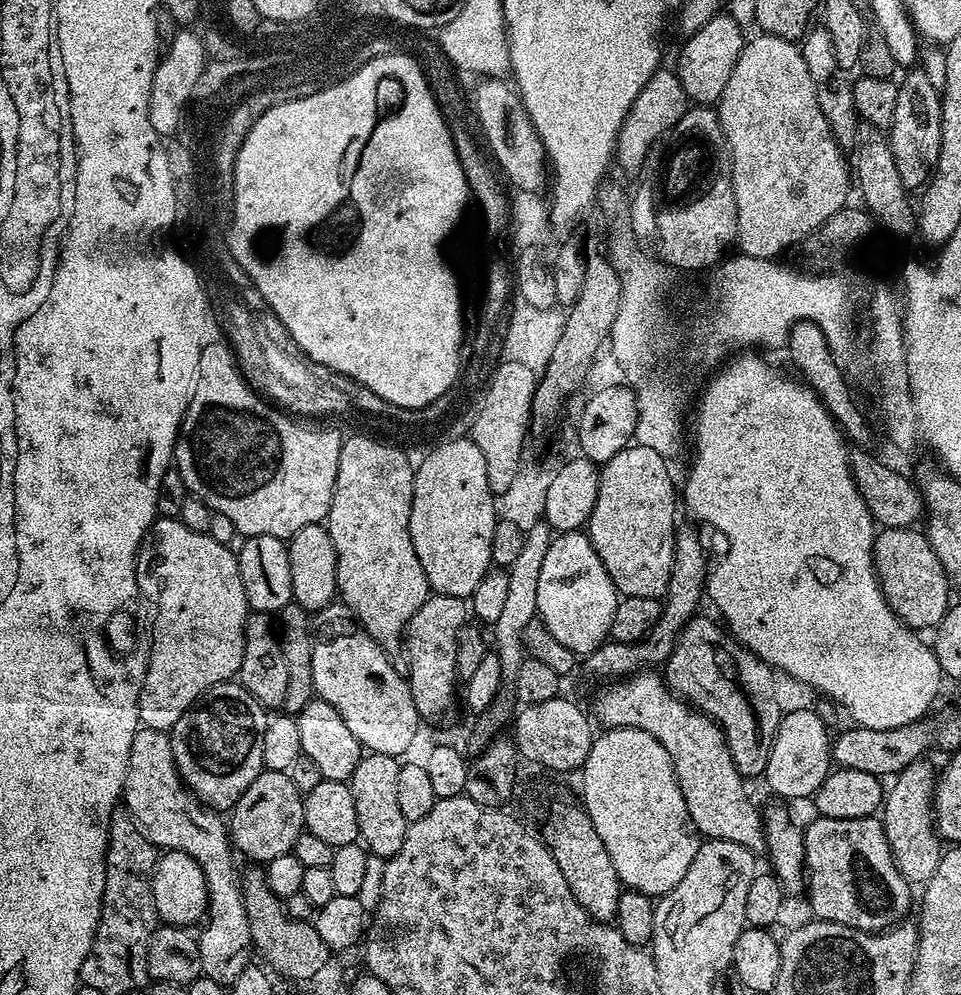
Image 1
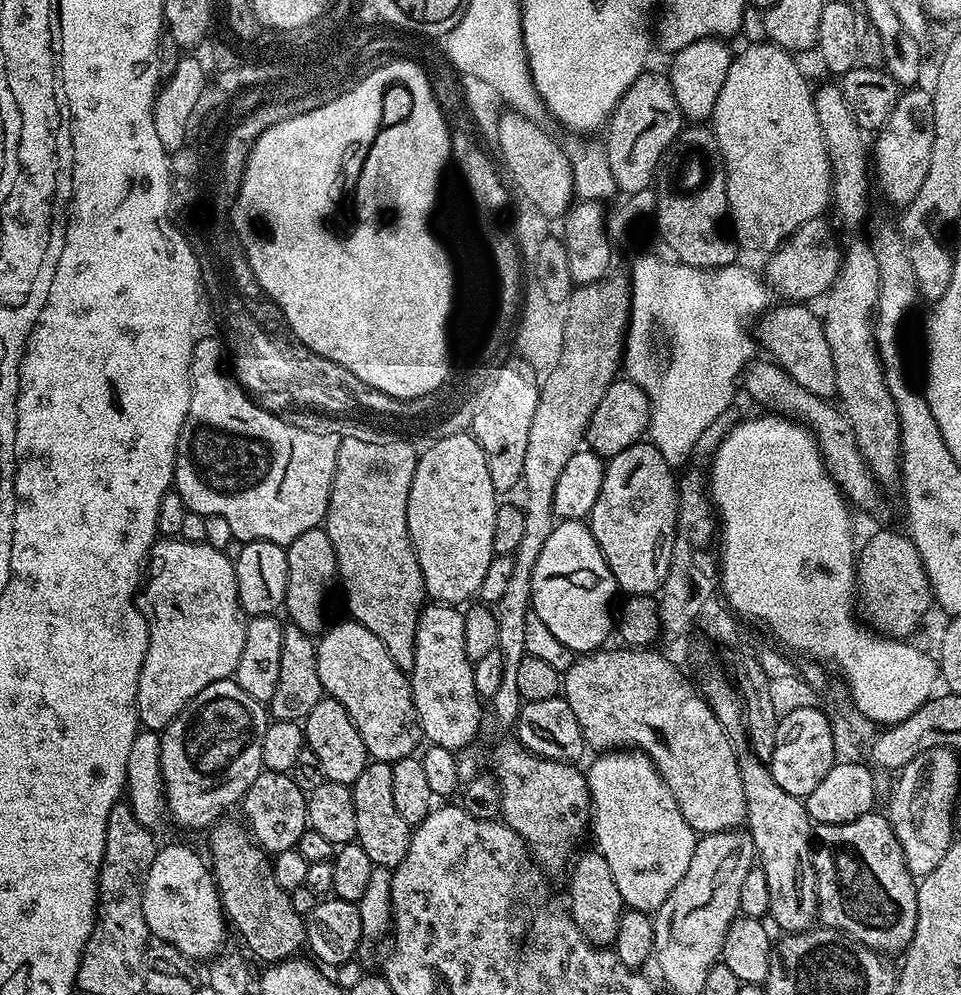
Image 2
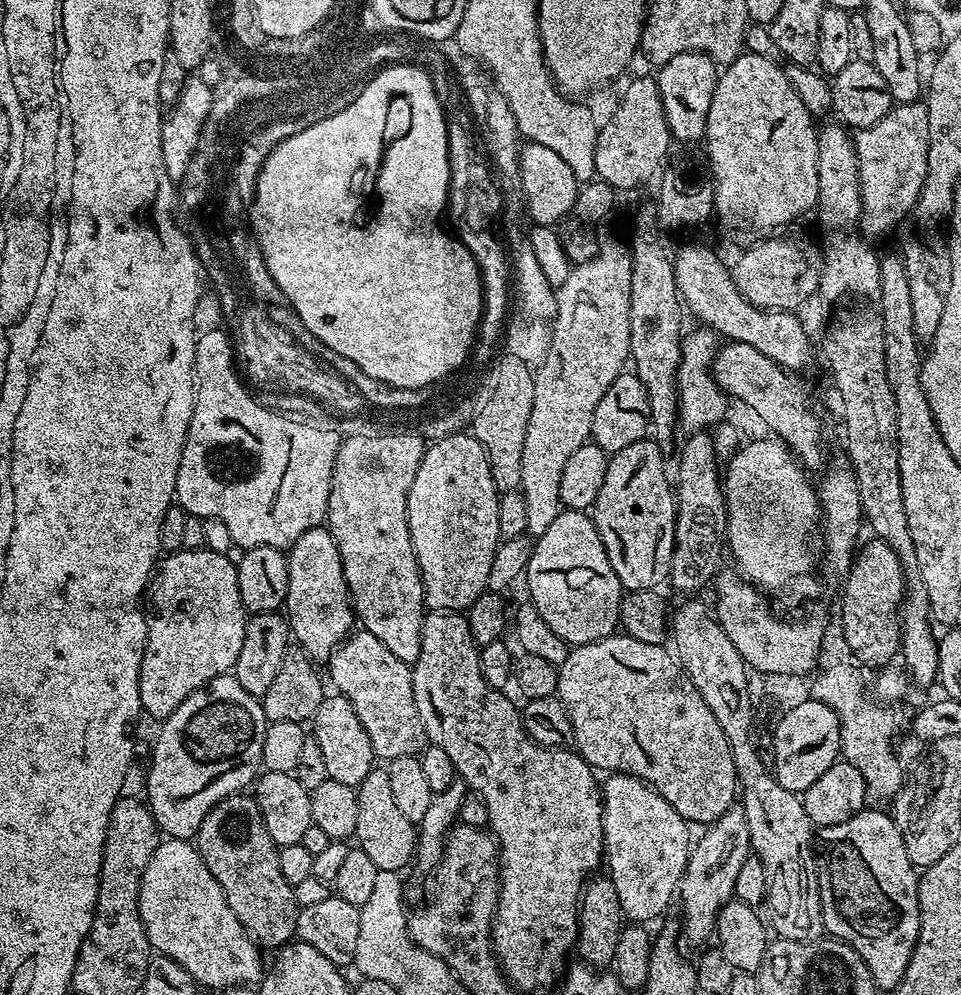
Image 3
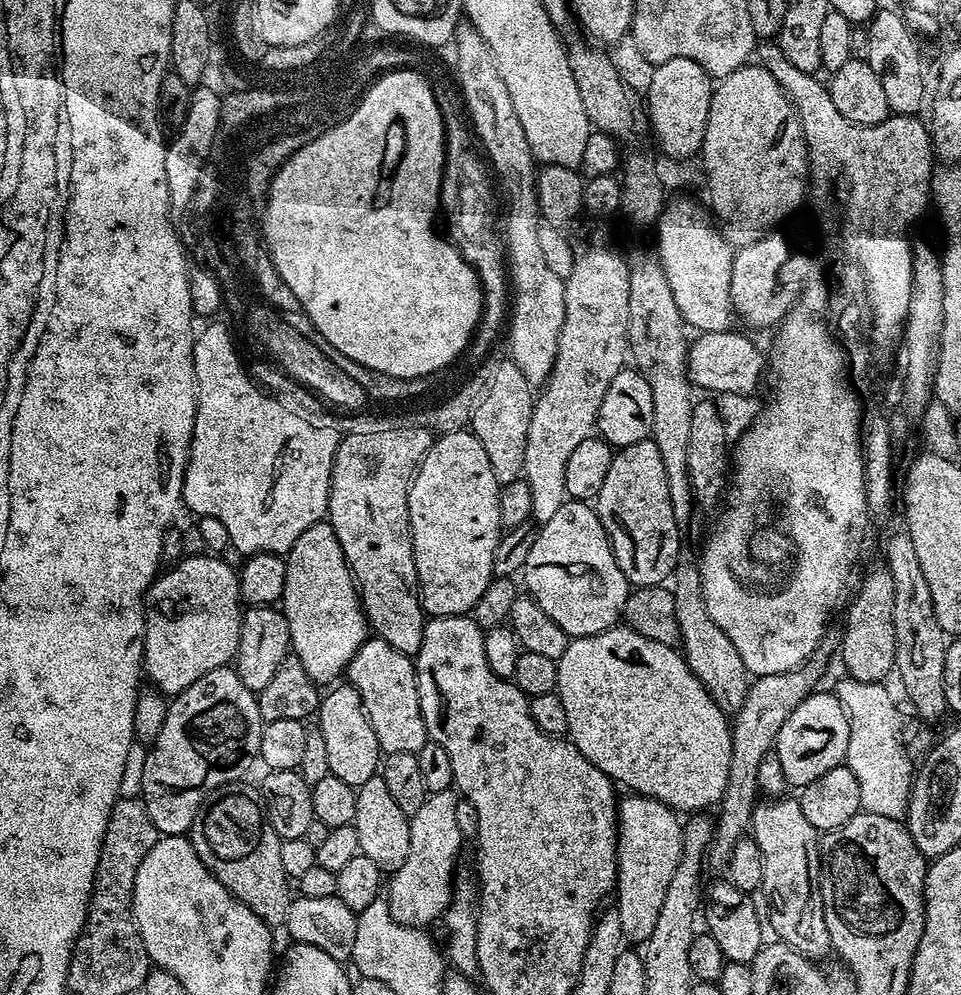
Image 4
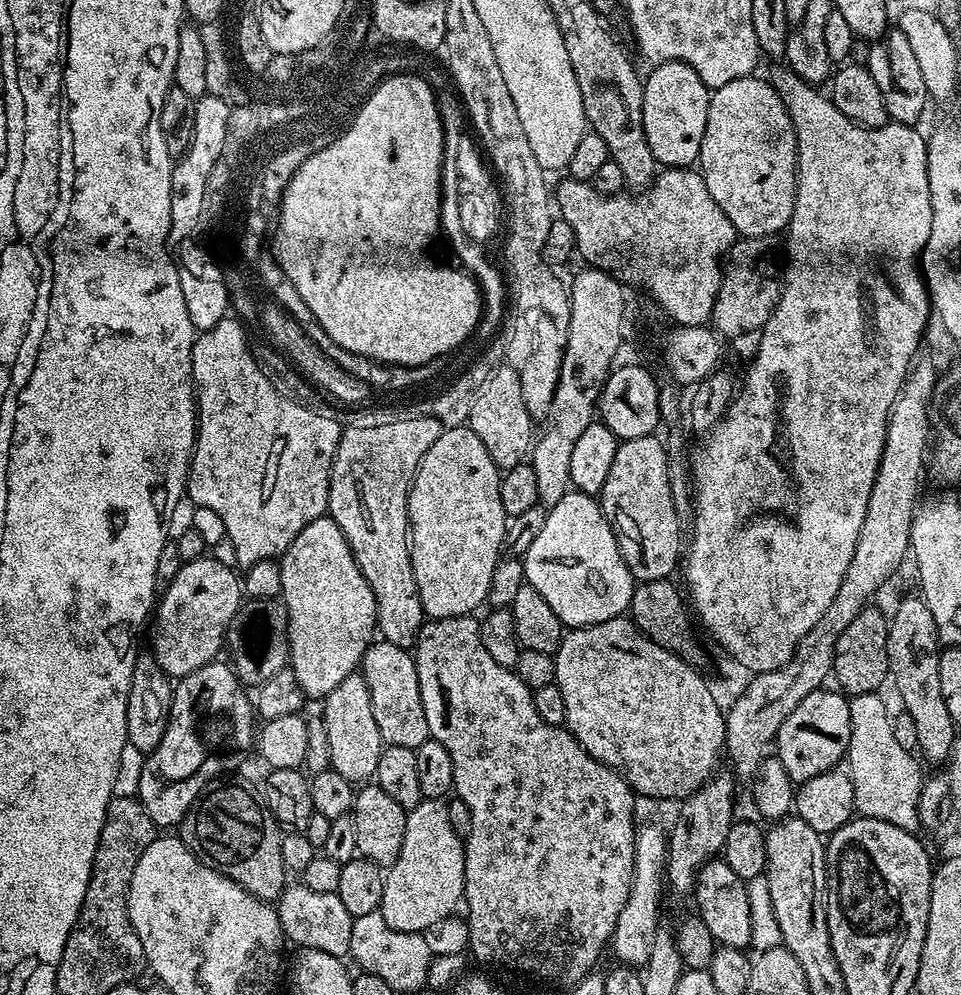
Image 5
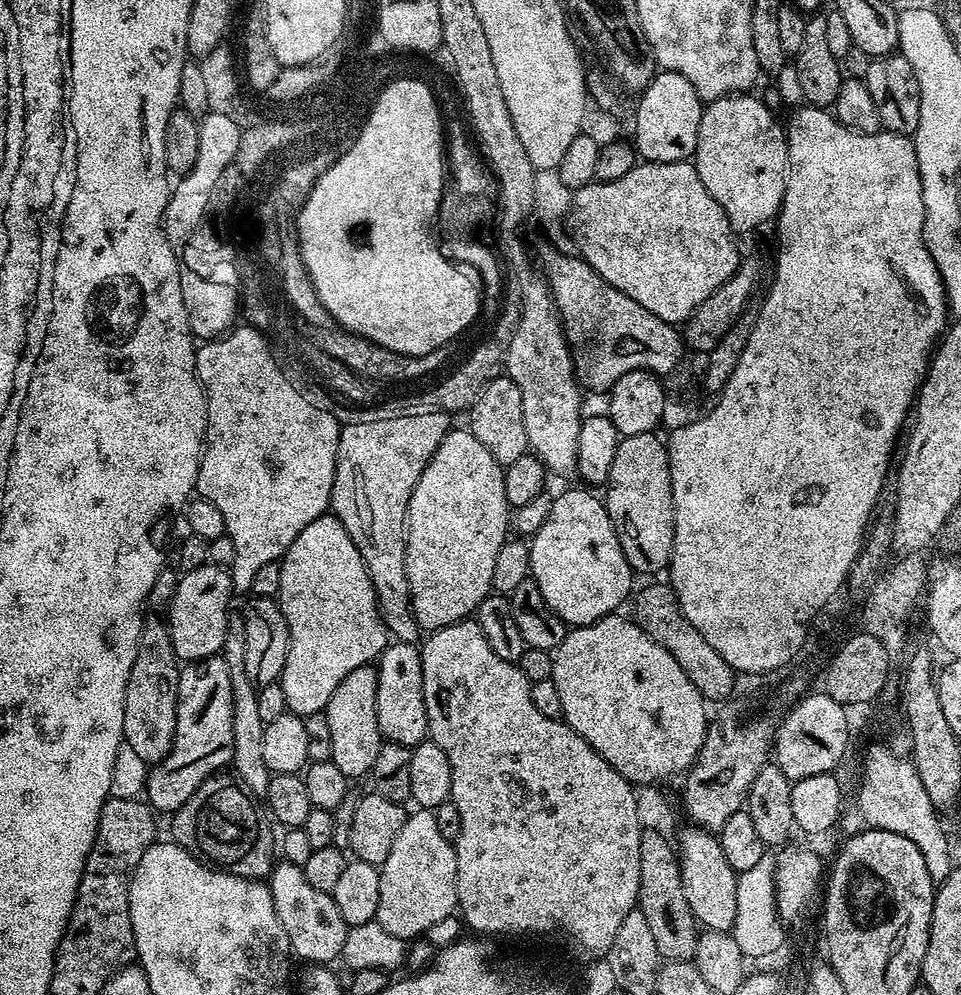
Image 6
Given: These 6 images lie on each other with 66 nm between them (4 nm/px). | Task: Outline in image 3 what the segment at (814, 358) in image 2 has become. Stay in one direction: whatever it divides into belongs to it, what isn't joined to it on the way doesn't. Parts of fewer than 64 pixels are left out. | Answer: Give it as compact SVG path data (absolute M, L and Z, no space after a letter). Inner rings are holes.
M688 244L680 253L677 251L674 265L676 286L683 307L689 313L692 311L701 325L707 326L725 341L754 346L754 350L766 354L766 358L781 368L800 374L812 352L812 340L796 312L765 314L755 308L736 288L729 265L724 265L710 249L700 244Z

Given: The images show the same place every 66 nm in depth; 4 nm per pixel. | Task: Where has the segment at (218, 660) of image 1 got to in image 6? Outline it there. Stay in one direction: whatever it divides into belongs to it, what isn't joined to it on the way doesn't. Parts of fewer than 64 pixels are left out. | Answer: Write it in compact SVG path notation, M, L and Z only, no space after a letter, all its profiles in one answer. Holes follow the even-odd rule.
M211 562L203 564L198 570L185 572L177 579L176 592L166 613L167 639L174 646L177 661L205 660L223 649L230 615L228 603L232 596L234 597L234 589L231 575L223 567Z

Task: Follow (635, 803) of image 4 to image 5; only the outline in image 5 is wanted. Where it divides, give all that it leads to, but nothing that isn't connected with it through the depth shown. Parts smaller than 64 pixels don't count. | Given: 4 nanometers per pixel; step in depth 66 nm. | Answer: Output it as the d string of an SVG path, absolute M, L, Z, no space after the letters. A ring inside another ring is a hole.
M641 827L639 831L636 833L636 845L634 846L634 878L632 879L632 885L630 886L630 894L626 898L626 906L622 906L622 914L618 914L618 922L614 926L614 934L612 935L612 939L610 941L610 952L613 952L614 955L617 956L619 963L621 965L627 966L633 970L640 970L645 967L648 963L648 959L650 958L650 950L654 950L654 942L661 935L660 932L660 884L662 888L662 877L666 872L666 865L668 863L668 841L666 839L666 832L664 832L660 828L644 828Z

